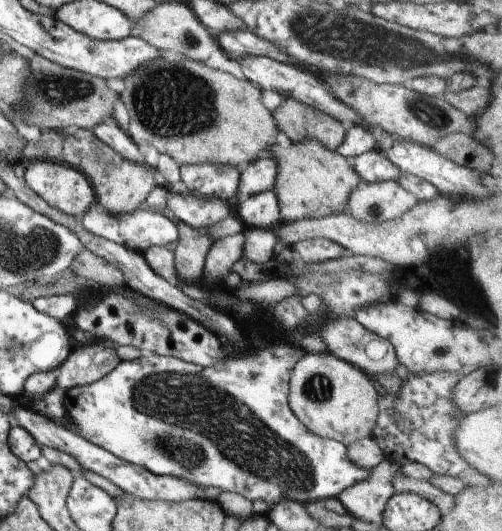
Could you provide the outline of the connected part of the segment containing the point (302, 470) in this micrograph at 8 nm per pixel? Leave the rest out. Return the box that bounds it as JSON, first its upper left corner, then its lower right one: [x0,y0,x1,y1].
[63,338,371,506]

